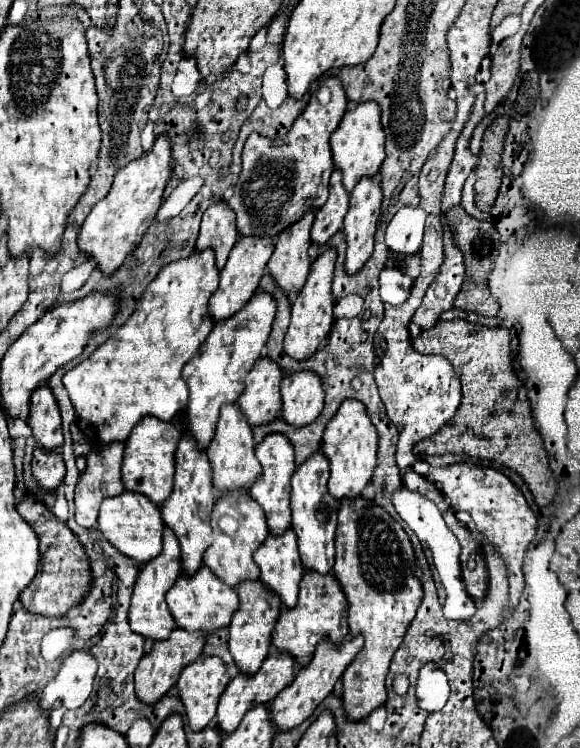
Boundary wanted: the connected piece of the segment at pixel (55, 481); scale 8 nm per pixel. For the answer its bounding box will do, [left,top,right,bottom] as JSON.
[33,445,65,491]

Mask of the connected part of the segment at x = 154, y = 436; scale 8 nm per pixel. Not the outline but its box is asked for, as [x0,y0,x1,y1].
[121,417,181,505]

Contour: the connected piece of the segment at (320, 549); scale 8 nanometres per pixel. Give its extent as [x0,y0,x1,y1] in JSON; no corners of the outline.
[291,453,339,575]

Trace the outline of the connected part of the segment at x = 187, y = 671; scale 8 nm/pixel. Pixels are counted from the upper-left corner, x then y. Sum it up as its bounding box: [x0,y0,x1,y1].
[177,657,229,731]

